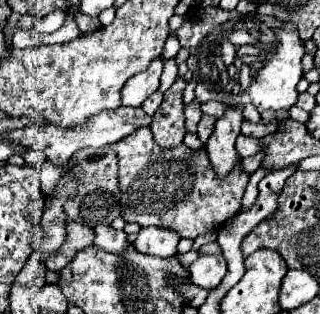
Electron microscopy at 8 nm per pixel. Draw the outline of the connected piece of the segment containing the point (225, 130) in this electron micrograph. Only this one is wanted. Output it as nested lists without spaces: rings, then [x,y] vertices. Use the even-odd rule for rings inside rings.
[[[229,106],[227,112],[221,118],[217,118],[215,132],[209,136],[205,144],[209,160],[219,176],[225,176],[239,160],[239,154],[235,152],[233,144],[241,132],[241,122],[243,122],[241,110],[237,106]]]

